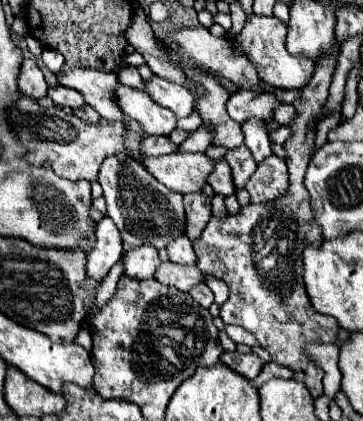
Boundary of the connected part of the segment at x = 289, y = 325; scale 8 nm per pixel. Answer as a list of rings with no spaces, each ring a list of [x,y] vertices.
[[[317,66],[313,78],[293,102],[297,116],[287,124],[293,134],[283,144],[289,168],[287,194],[269,202],[247,204],[239,214],[227,214],[223,218],[211,216],[201,238],[193,242],[197,266],[205,270],[205,274],[223,280],[231,290],[229,300],[221,306],[225,324],[237,324],[255,334],[261,348],[271,354],[271,360],[293,368],[293,378],[301,380],[313,398],[323,396],[323,370],[311,362],[311,356],[305,354],[305,346],[311,342],[335,344],[339,324],[335,318],[315,312],[305,290],[303,250],[307,244],[323,240],[323,236],[313,216],[311,196],[303,180],[315,150],[315,128],[323,116],[333,72],[335,70],[327,70],[327,66]]]

